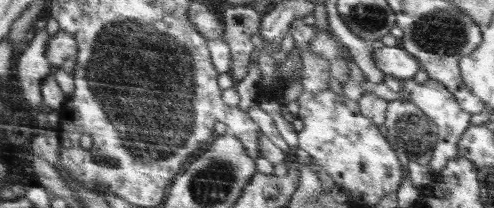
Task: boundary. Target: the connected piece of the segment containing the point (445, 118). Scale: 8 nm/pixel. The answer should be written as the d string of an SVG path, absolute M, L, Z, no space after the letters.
M385 74L384 83L393 92L404 92L407 94L407 101L420 108L438 126L438 141L435 143L433 155L428 167L432 172L440 171L445 167L451 157L457 156L458 142L462 134L470 128L469 120L472 114L458 103L458 100L454 98L453 92L447 90L441 82L429 79L427 82L419 84L413 78L397 79Z

